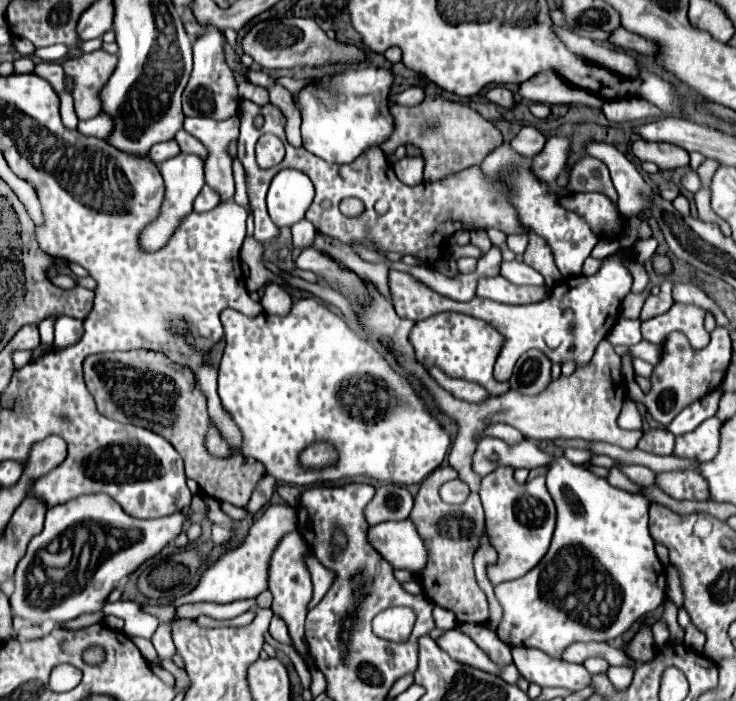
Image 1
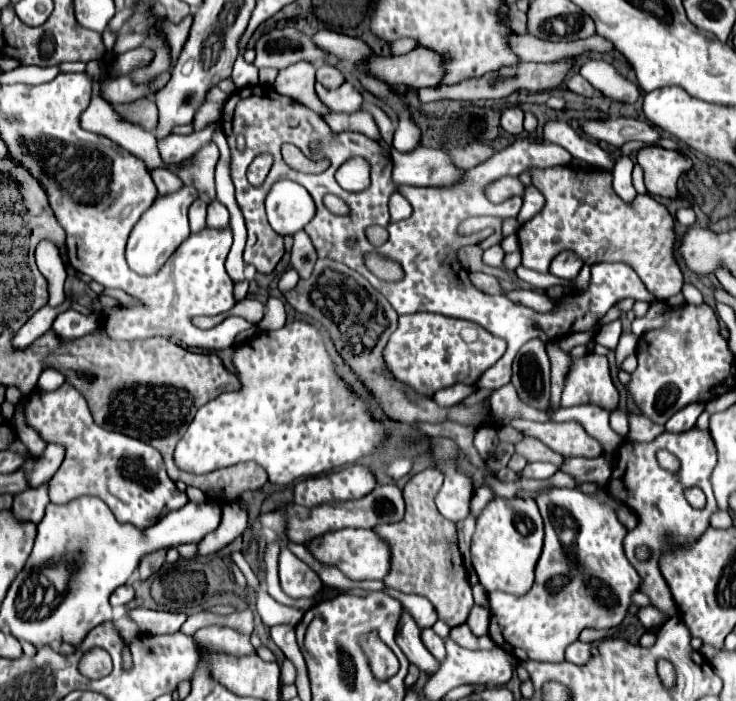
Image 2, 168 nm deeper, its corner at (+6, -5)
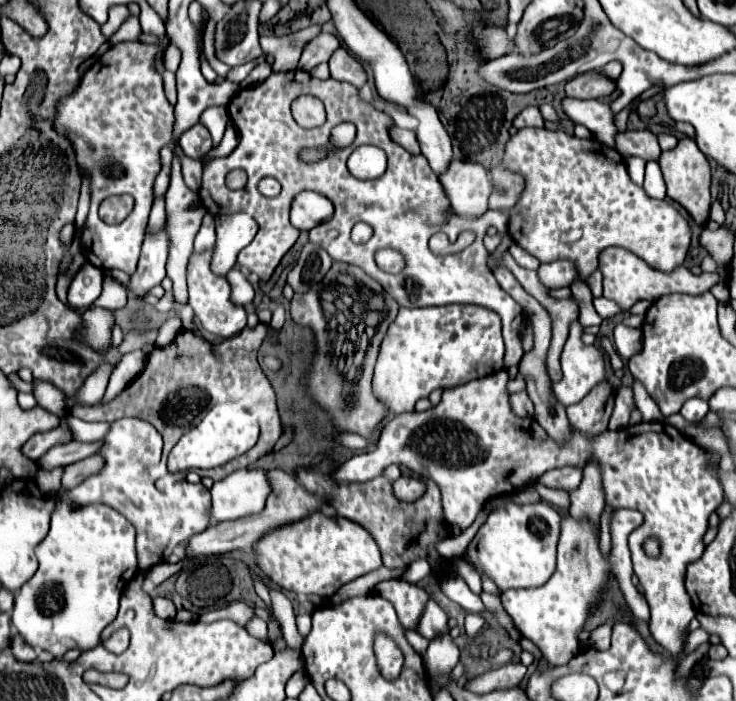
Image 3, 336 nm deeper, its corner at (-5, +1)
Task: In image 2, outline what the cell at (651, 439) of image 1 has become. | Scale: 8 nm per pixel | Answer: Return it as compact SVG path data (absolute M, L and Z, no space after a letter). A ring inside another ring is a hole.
M628 415L630 419L630 433L626 435L632 443L652 443L660 433L664 433L664 427L652 423L644 415Z

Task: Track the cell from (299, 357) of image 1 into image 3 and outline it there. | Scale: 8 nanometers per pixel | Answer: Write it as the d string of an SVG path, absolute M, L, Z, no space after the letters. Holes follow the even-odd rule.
M217 403L205 415L205 419L195 429L185 433L179 439L179 443L171 449L169 459L167 459L167 469L177 473L177 471L193 469L193 467L201 467L201 469L219 467L227 461L247 453L257 443L257 437L259 437L259 425L251 423L249 413L237 417L237 409L231 409L229 403Z

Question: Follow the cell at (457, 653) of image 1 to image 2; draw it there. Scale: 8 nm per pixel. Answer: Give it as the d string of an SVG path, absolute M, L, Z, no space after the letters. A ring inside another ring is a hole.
M422 629L422 641L426 645L426 649L442 663L446 659L446 651L444 651L444 639L438 637L432 629Z

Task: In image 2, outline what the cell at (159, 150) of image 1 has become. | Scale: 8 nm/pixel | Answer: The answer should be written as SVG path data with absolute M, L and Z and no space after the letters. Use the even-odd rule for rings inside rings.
M212 123L210 127L190 133L190 135L168 135L164 139L158 139L158 151L164 163L180 163L184 159L188 159L190 155L194 155L202 145L210 143L212 133L214 133L216 123Z

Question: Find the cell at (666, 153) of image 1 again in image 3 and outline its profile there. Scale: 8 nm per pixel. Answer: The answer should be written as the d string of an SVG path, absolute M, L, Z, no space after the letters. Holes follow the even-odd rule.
M681 137L675 149L661 153L659 165L663 171L665 185L667 185L667 197L673 199L675 203L679 203L681 207L685 207L697 225L707 223L709 209L711 209L711 191L709 191L711 171L709 171L707 157L699 151L697 143L691 137Z

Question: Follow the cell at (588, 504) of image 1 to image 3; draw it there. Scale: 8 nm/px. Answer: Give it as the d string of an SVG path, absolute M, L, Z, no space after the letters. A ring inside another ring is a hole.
M567 515L563 519L557 547L557 569L549 583L529 589L507 589L501 593L501 601L505 611L513 617L519 633L531 639L551 665L565 665L575 657L577 635L583 629L585 619L609 575L611 563L601 557L593 525L589 521L575 521Z

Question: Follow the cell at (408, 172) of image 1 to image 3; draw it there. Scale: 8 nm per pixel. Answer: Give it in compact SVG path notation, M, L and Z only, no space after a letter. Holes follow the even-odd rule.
M451 161L447 173L441 175L441 185L459 215L473 219L485 213L485 205L493 185L483 165Z

